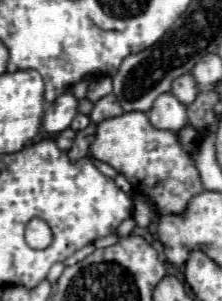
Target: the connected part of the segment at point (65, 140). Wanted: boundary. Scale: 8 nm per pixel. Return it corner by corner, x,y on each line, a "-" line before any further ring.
67,128
67,130
63,130
61,134
57,134
57,138
55,138
55,142
57,142
57,146
61,148
61,150
69,150
71,148
71,144
73,144
73,138
75,138
75,132
71,130
71,128

